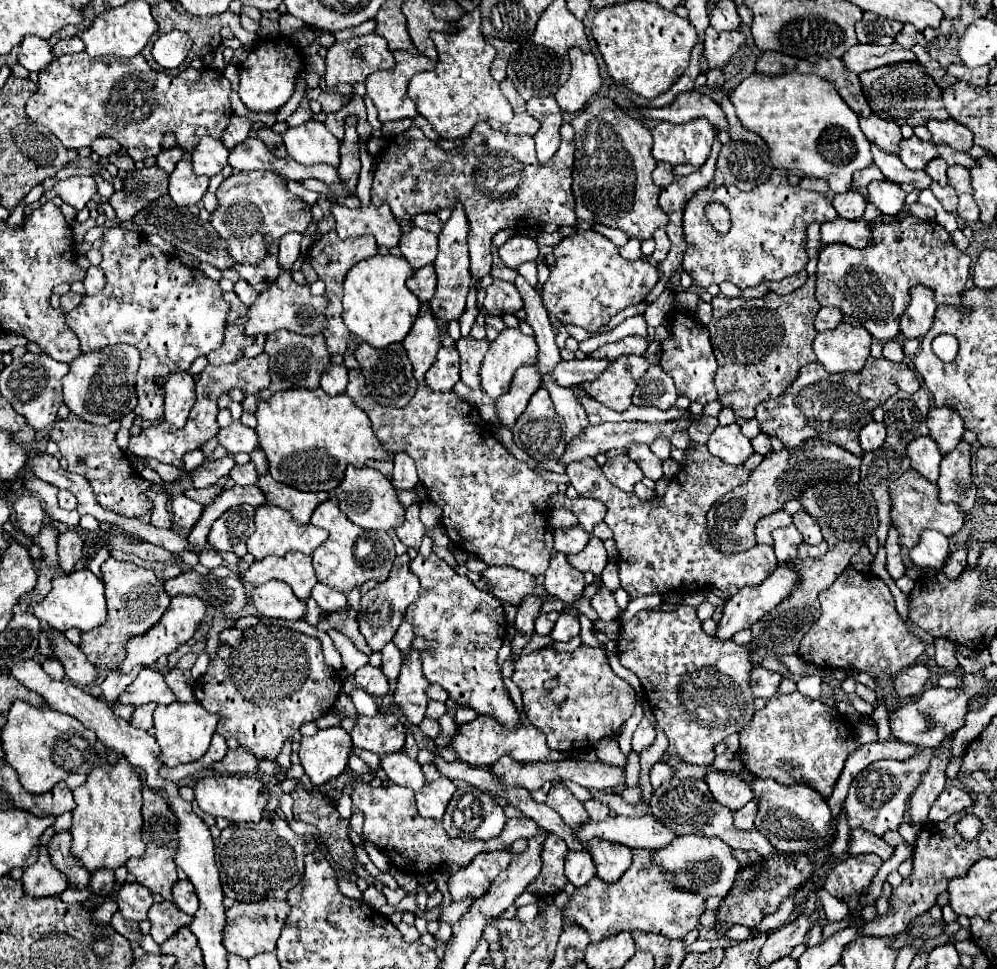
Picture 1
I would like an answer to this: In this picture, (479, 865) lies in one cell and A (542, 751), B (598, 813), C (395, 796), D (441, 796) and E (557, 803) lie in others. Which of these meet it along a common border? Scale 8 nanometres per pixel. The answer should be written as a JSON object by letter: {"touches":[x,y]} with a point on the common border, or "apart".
{"A":"apart","B":"apart","C":{"touches":[485,851]},"D":"apart","E":"apart"}

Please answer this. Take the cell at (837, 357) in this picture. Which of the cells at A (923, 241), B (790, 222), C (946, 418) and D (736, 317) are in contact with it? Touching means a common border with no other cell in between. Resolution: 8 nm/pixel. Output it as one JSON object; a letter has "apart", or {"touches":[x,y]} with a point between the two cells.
{"A":{"touches":[868,331]},"B":"apart","C":"apart","D":{"touches":[812,347]}}

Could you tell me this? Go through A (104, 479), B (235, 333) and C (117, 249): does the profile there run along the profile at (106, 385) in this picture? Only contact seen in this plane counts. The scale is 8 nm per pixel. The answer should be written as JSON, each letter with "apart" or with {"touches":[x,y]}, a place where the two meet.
{"A":{"touches":[90,422]},"B":"apart","C":{"touches":[138,366]}}

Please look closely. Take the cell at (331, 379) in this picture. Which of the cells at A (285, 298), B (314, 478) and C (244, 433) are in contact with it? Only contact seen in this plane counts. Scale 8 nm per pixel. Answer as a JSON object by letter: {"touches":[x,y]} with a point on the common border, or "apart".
{"A":"apart","B":{"touches":[329,393]},"C":"apart"}

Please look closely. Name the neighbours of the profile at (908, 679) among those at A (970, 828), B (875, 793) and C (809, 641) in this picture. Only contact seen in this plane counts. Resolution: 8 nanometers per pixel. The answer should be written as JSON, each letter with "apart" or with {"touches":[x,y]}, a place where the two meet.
{"A":"apart","B":"apart","C":{"touches":[905,668]}}

